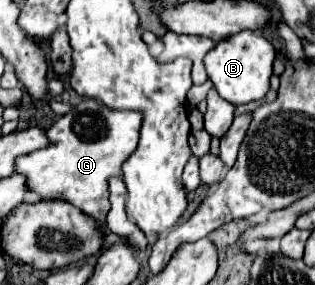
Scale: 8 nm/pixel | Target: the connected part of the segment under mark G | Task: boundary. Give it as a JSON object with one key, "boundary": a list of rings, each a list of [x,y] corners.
{"boundary":[[[85,99],[71,109],[71,113],[63,115],[51,129],[47,129],[47,137],[53,141],[49,149],[39,149],[31,155],[23,155],[17,159],[17,173],[27,177],[29,189],[37,191],[43,199],[63,199],[91,215],[103,225],[103,215],[109,211],[107,207],[107,183],[111,177],[121,175],[121,165],[135,151],[139,141],[139,127],[143,125],[143,115],[139,111],[111,111],[103,107],[97,99]]]}

